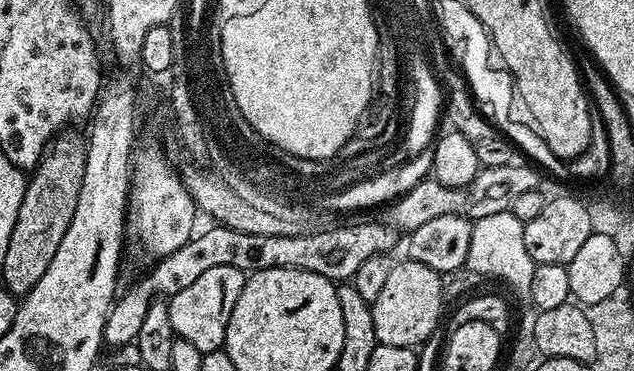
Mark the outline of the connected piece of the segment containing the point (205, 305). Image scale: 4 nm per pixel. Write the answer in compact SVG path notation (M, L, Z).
M219 265L217 269L207 269L201 277L196 277L188 289L180 289L180 293L169 296L170 320L175 336L196 345L196 349L203 353L223 350L228 321L232 309L236 309L236 297L240 297L246 277L247 272L232 269L232 265Z

